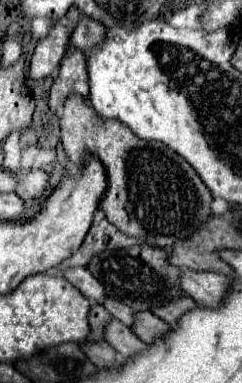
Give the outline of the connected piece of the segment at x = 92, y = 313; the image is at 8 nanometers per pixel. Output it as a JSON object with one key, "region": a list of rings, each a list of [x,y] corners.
{"region":[[[93,304],[91,310],[89,310],[89,326],[91,326],[89,340],[101,340],[103,338],[103,328],[109,320],[111,320],[111,314],[101,304]]]}

